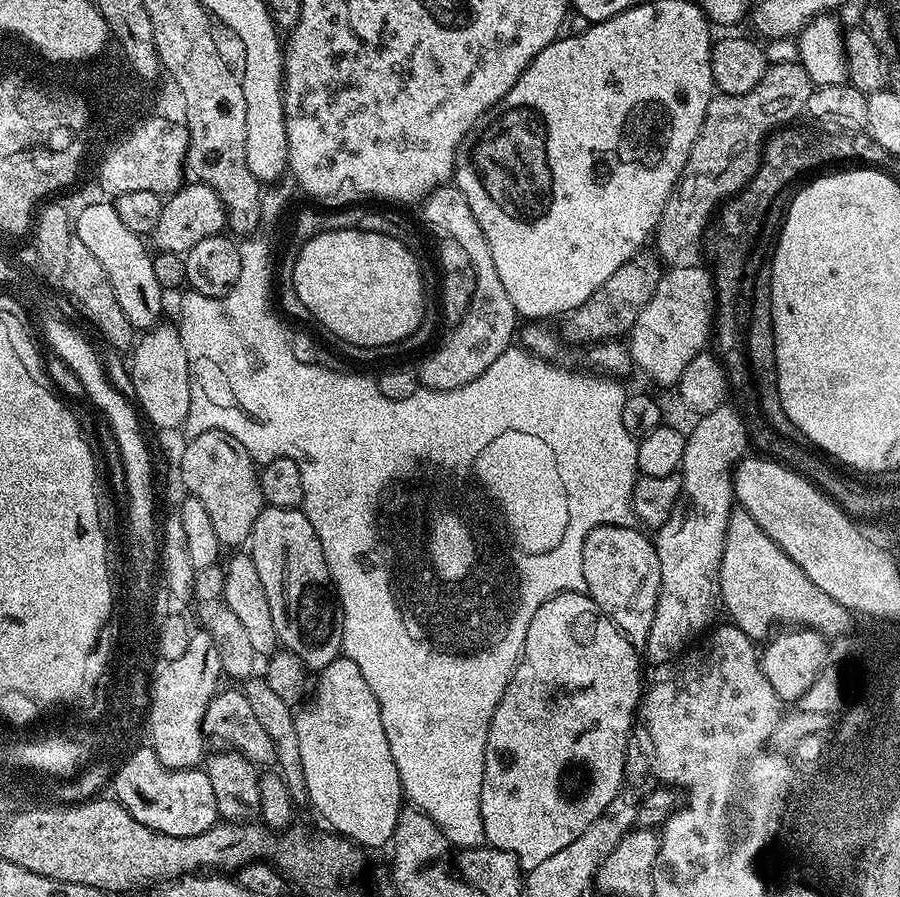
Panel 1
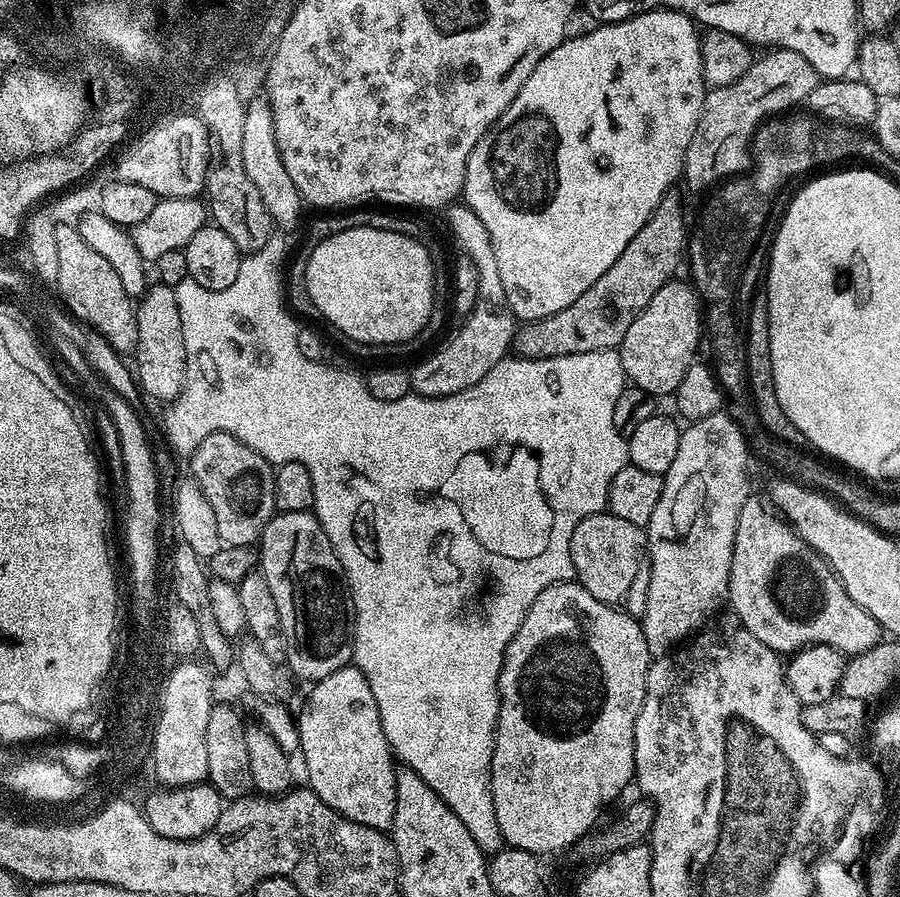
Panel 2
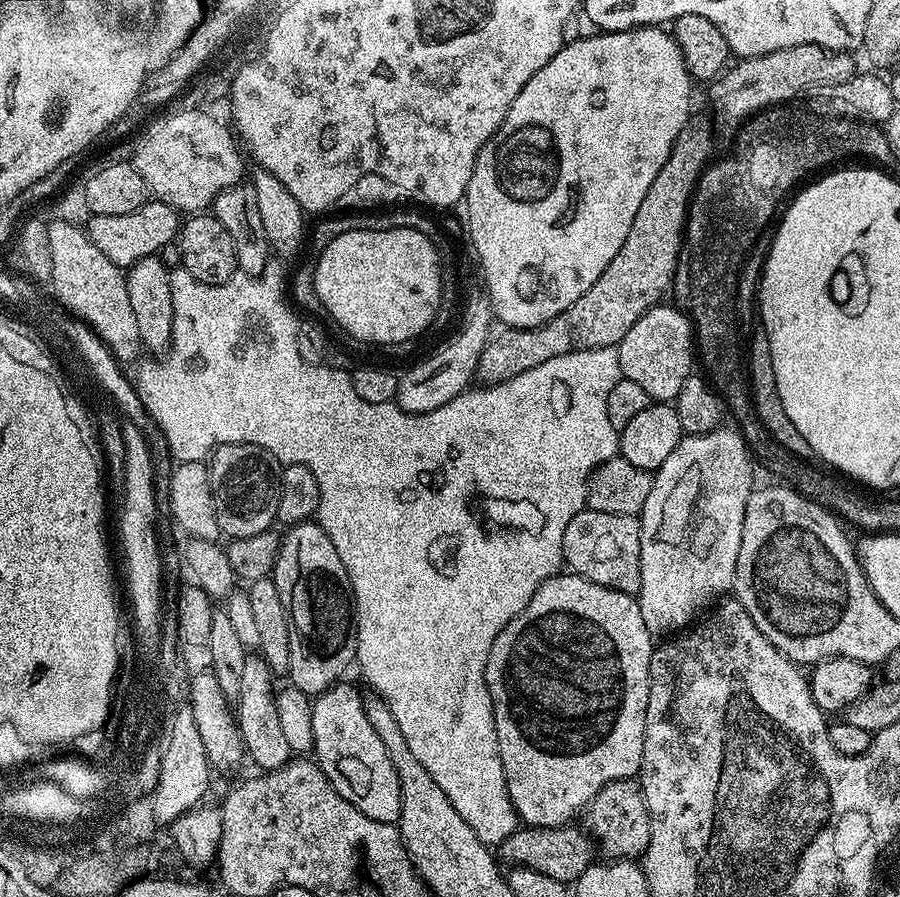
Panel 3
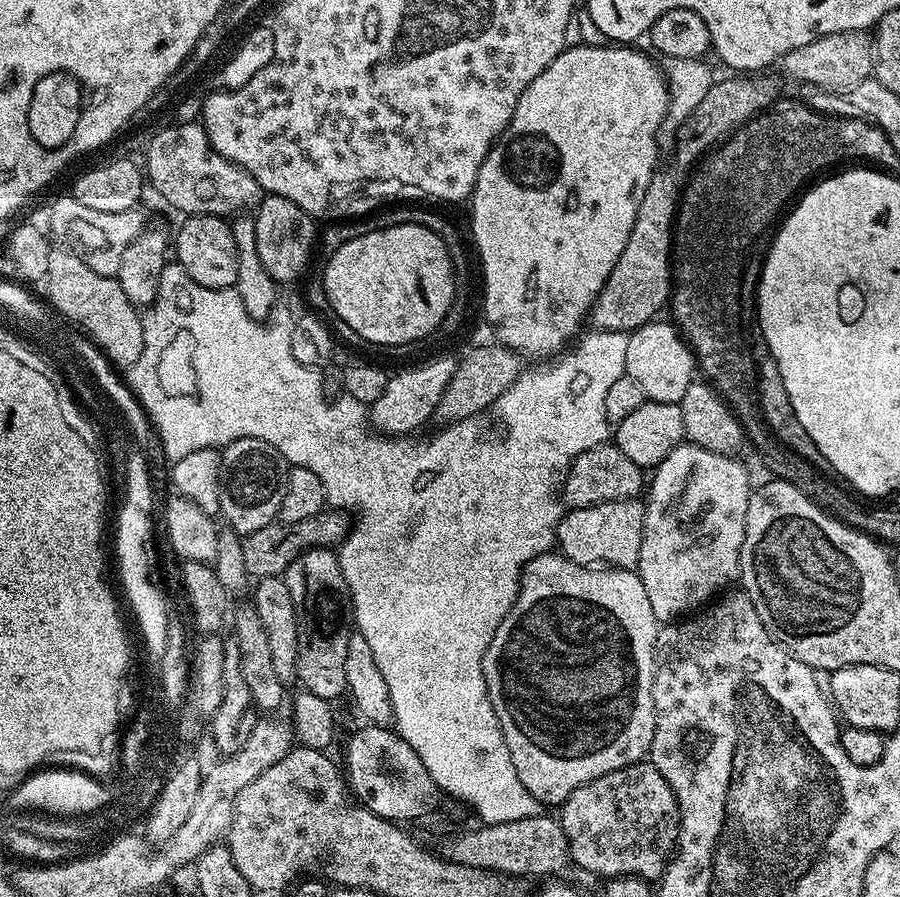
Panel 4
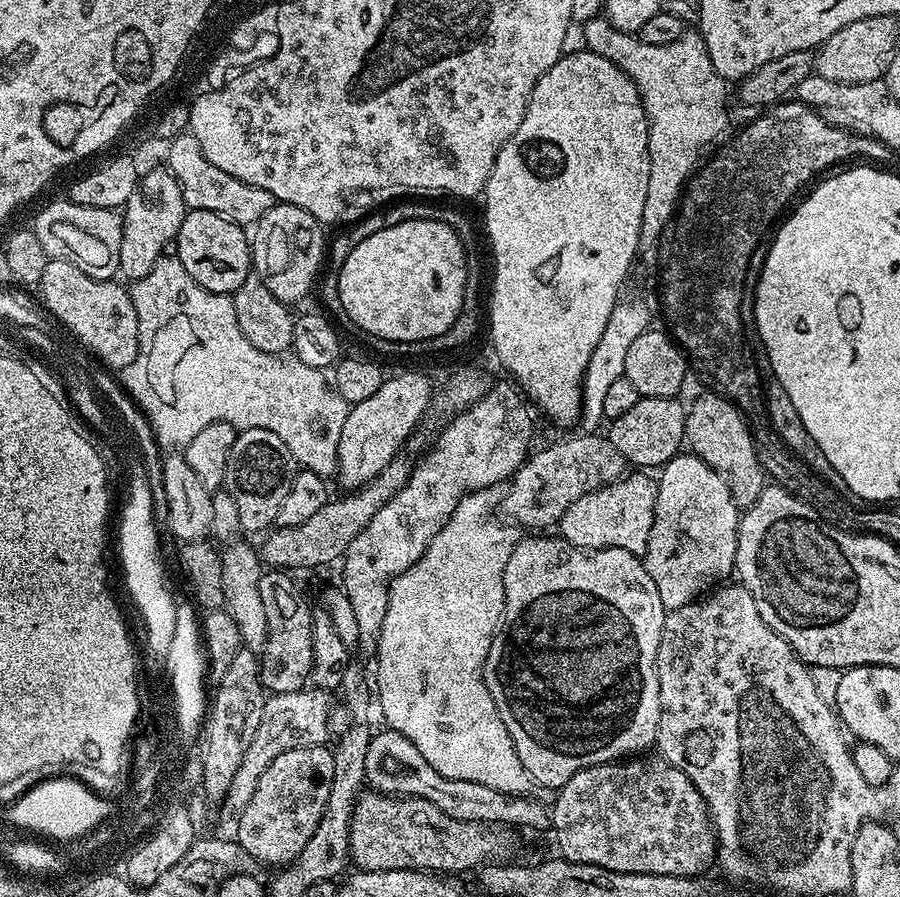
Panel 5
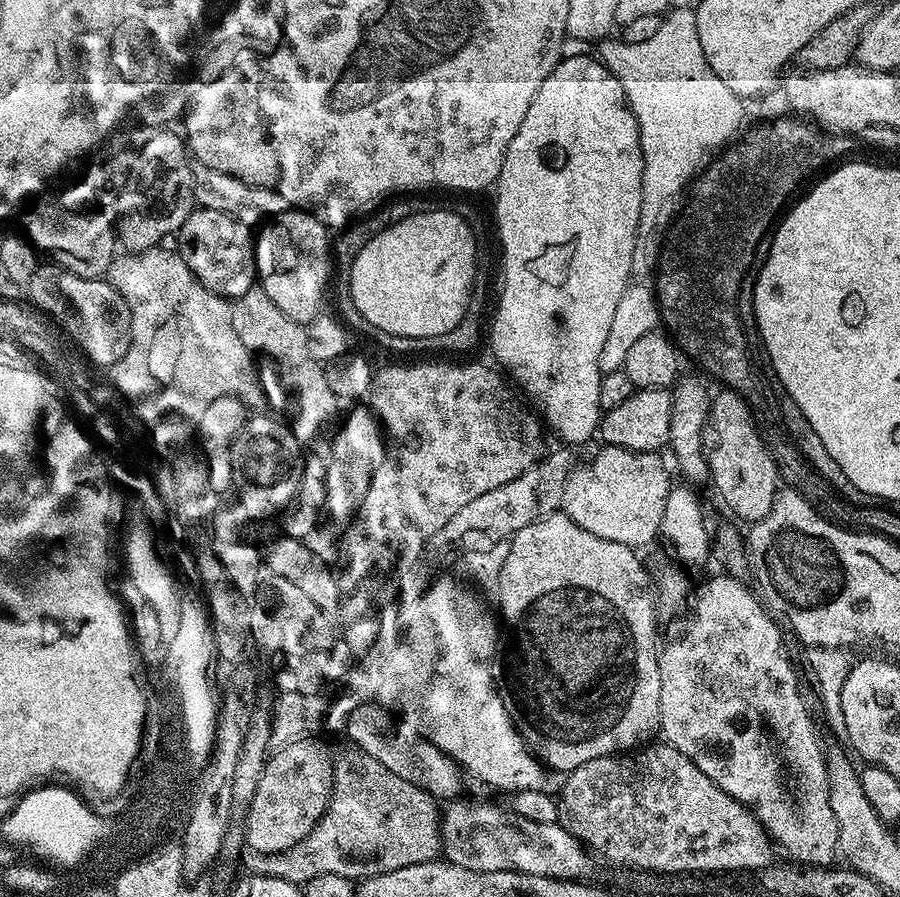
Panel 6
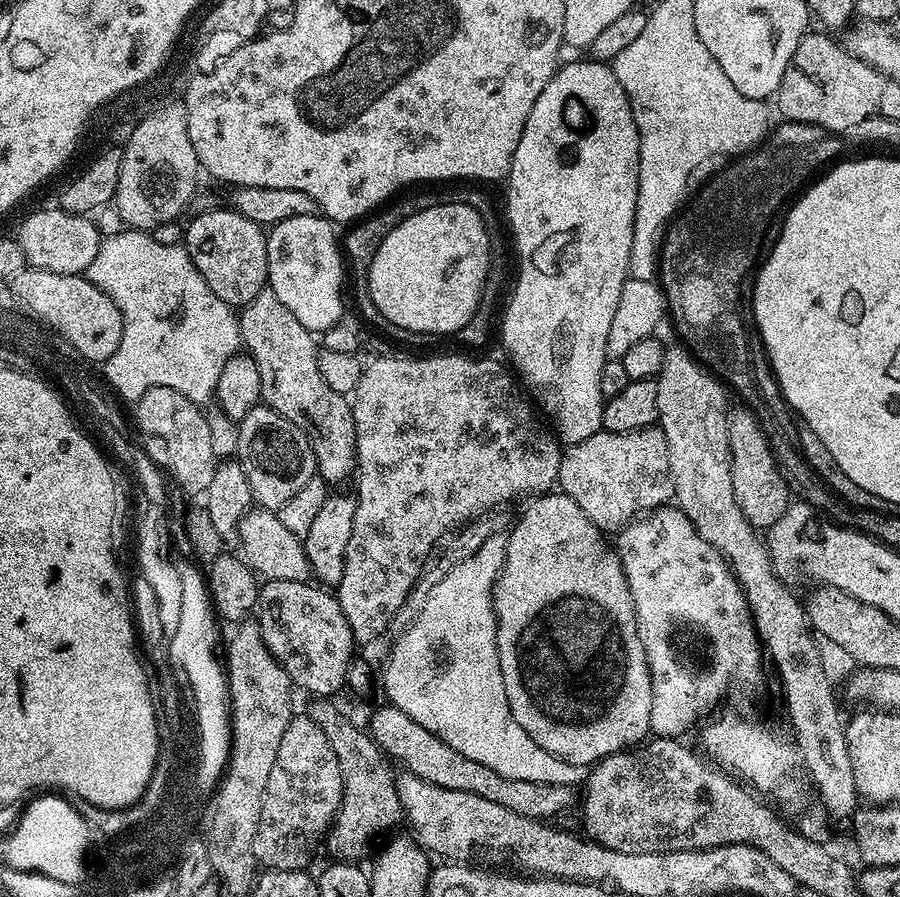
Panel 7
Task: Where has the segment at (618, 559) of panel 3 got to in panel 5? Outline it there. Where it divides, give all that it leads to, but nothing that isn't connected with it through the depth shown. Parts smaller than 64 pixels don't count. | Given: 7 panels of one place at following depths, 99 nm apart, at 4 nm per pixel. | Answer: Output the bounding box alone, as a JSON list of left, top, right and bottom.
[558,470,657,557]

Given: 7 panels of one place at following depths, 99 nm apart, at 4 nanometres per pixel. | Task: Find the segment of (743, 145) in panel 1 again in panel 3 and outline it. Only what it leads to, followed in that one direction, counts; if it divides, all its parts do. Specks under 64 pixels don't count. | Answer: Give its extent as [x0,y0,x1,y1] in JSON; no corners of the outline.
[708,44,858,134]

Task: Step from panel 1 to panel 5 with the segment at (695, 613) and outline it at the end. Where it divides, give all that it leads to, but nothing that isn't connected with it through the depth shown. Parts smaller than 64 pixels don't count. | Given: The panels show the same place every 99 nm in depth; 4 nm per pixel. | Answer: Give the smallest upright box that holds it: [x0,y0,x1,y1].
[642,452,741,610]

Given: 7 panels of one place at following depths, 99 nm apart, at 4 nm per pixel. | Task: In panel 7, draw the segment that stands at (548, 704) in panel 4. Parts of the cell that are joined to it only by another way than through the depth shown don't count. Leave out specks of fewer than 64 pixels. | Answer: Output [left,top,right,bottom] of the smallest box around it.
[492,490,652,766]

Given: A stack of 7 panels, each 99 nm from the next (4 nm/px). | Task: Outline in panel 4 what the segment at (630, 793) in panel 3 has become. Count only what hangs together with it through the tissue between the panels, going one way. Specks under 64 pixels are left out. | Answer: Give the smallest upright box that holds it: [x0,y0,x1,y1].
[558,762,680,881]

